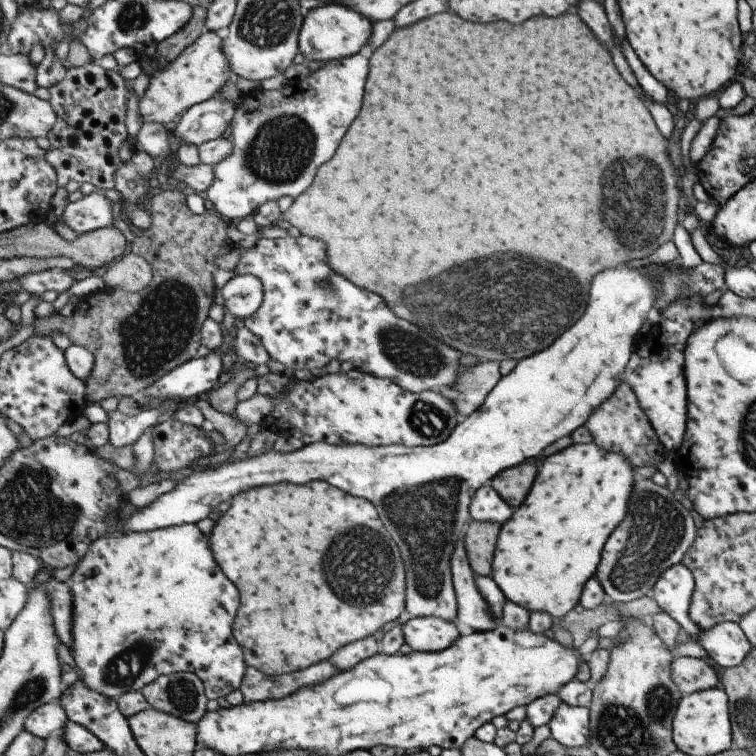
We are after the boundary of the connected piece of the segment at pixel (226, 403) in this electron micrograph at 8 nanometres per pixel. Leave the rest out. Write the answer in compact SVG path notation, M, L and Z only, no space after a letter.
M253 368L236 370L231 378L229 378L229 382L211 392L207 397L216 409L224 413L232 414L235 408L238 408L240 404L239 398L237 398L237 392L239 392L241 384L253 377L259 378L257 372L255 372Z

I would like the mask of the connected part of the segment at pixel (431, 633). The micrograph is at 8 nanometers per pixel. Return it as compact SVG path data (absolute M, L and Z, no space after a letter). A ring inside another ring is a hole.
M413 617L402 625L405 642L413 651L438 652L461 637L455 622L439 617Z

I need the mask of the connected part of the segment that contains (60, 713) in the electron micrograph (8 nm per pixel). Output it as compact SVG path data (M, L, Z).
M58 702L45 704L27 718L25 729L40 738L49 739L65 730L69 722L65 708Z

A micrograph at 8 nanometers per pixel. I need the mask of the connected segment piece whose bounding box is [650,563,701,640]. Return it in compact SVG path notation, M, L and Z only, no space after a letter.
M680 563L667 568L660 576L659 579L653 584L650 597L655 600L655 604L659 606L659 610L669 615L679 626L681 631L685 634L686 638L692 640L701 632L701 630L691 622L688 618L688 605L691 599L691 594L694 590L694 580L691 572L681 566Z

